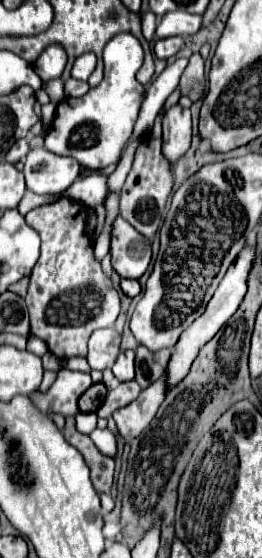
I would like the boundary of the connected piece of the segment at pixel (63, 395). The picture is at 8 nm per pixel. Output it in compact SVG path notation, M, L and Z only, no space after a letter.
M60 369L52 387L48 391L34 391L30 395L30 401L44 415L52 417L60 413L64 417L76 417L80 413L78 399L90 385L92 385L90 373Z

